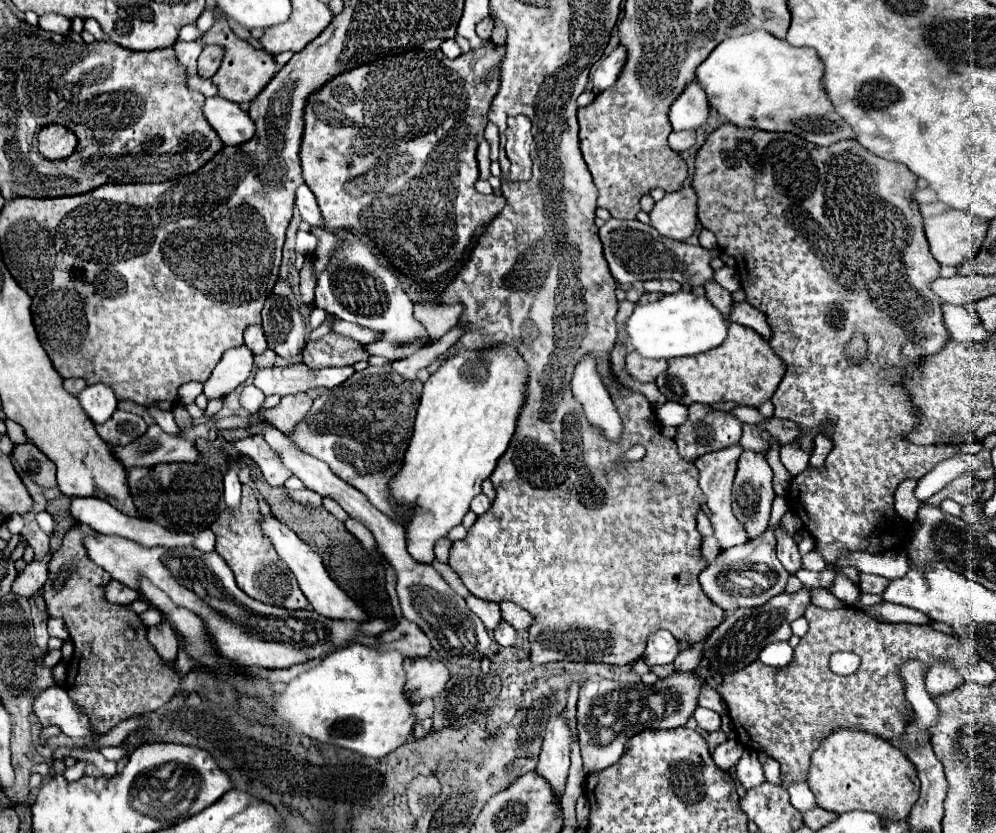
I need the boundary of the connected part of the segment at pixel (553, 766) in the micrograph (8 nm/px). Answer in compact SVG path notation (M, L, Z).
M556 714L548 722L540 760L536 766L536 772L552 786L556 800L560 800L564 794L568 768L570 768L570 730L564 718Z

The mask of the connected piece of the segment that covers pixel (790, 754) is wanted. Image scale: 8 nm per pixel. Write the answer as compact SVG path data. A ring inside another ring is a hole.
M810 604L804 616L810 628L794 648L794 658L788 666L770 668L754 660L748 668L724 676L722 684L716 686L734 720L738 740L746 748L766 752L778 760L782 784L806 782L812 752L824 736L830 736L838 728L862 728L884 740L904 734L904 708L910 708L904 700L904 684L900 680L900 664L904 660L918 658L926 666L932 666L936 658L946 658L960 670L980 660L958 638L936 632L932 626L888 624L852 606L822 610ZM832 652L854 652L862 664L854 674L838 676L828 664Z

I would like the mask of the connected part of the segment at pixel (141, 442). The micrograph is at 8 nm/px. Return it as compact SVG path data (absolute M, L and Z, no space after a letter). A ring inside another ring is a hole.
M150 426L148 432L128 446L110 446L116 458L126 466L154 466L160 462L196 462L200 452L196 444L182 434L166 434L160 426Z

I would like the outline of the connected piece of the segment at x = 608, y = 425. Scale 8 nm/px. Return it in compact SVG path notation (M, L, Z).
M586 356L574 370L572 378L572 392L576 400L584 406L586 418L592 426L598 426L604 430L606 438L618 440L622 434L622 424L620 416L612 404L612 398L602 384L598 372L596 372L596 362L592 356Z

